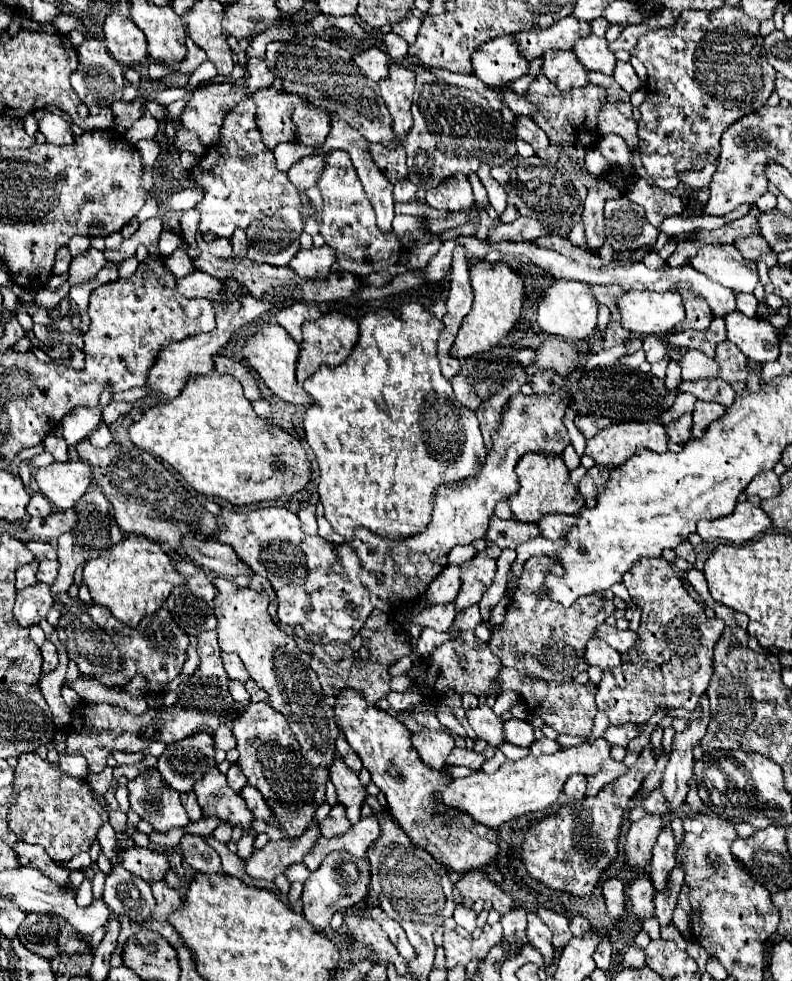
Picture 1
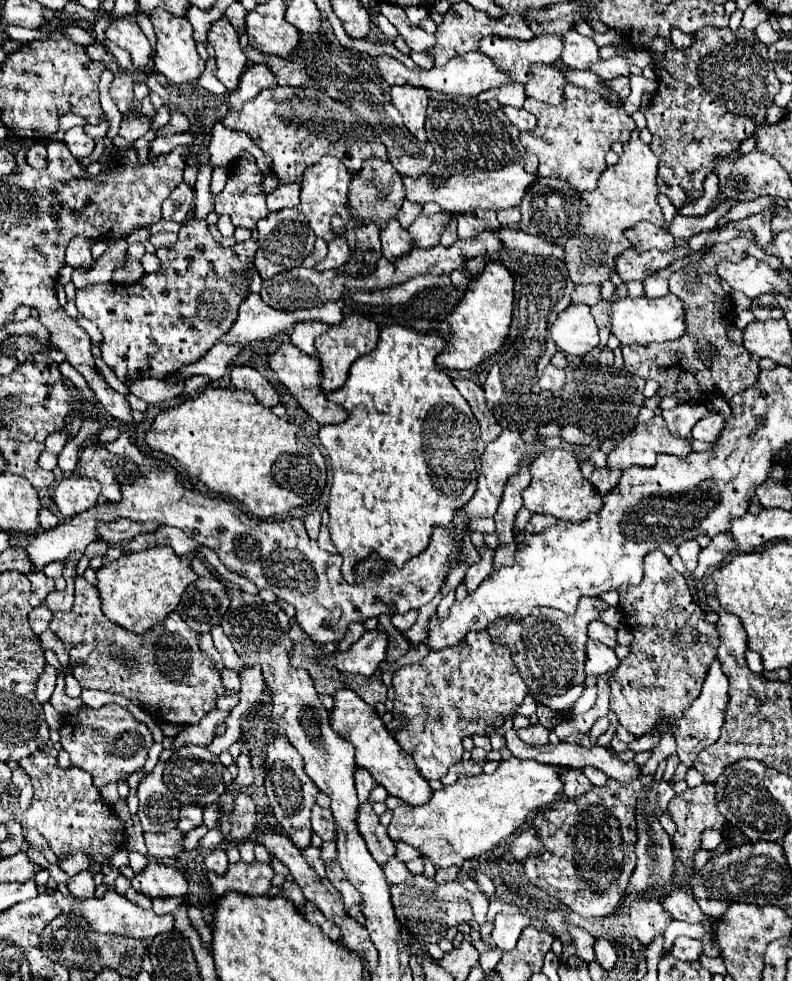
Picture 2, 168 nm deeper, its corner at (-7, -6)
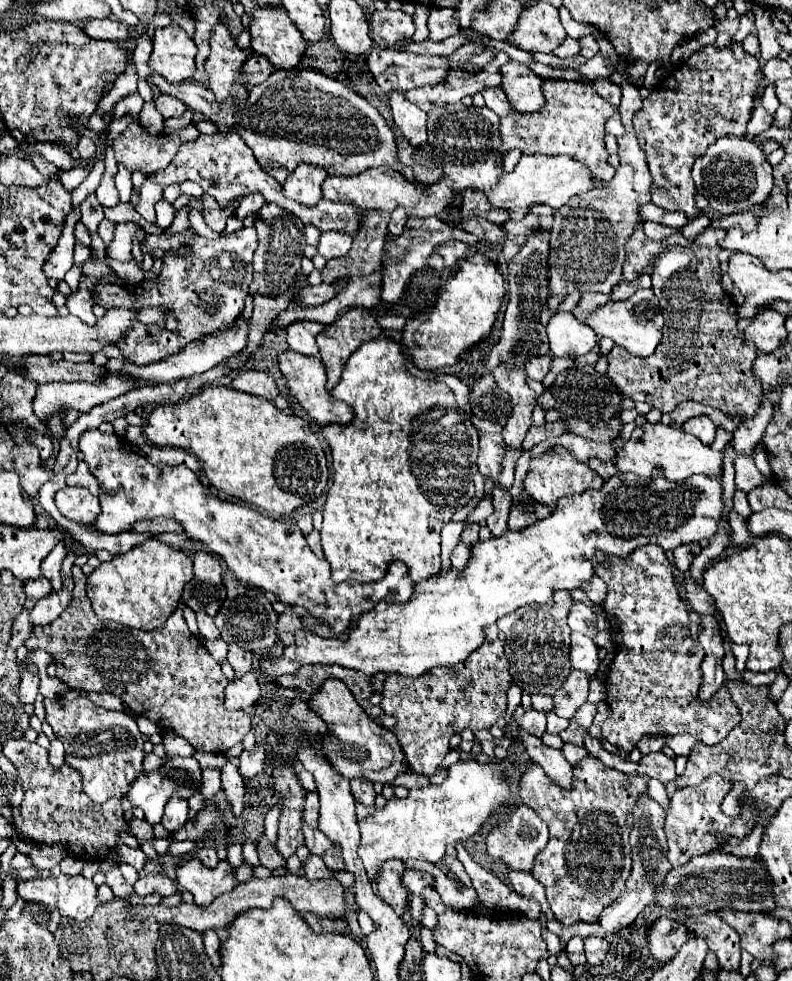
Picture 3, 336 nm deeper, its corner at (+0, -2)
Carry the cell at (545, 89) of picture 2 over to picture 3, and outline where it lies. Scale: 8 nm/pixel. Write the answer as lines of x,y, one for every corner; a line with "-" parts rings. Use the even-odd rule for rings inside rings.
509,61
499,69
499,73
503,75
501,87
517,113
535,113
545,105
541,79
527,65

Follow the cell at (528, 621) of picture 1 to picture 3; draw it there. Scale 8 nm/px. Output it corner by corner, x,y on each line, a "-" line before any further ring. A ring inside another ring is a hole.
555,591
553,605
527,605
519,611
499,619
499,629
505,633
505,655
509,661
509,673
515,685
527,693
551,695
571,671
569,659
569,627
567,613
571,609
569,591

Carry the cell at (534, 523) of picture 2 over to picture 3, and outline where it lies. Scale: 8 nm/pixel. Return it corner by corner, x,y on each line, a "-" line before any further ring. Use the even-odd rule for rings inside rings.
525,491
511,501
511,513
509,513
509,529
511,531
521,531
525,527
529,527
535,521
545,519
547,515
551,515
549,507
543,507
541,503
523,503
521,505
521,497
529,497

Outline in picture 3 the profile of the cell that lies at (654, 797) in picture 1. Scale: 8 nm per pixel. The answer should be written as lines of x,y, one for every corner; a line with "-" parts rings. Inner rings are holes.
719,775
707,777
701,785
677,789
671,797
671,805
667,809
665,819
665,835
667,835
667,859
673,867
681,867
689,863
695,855
705,855
709,851
717,851
729,837
745,837
753,829
753,821
733,819
721,811
721,801
731,789
731,781
725,781

